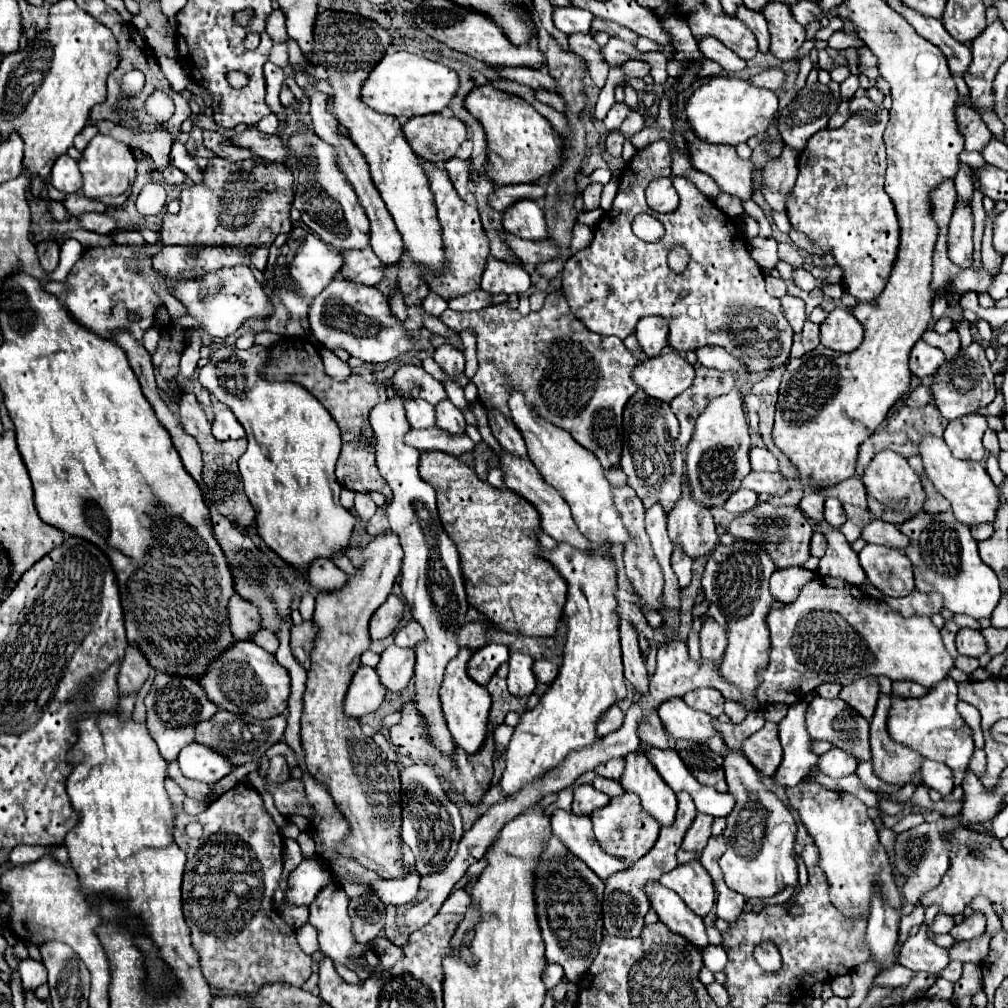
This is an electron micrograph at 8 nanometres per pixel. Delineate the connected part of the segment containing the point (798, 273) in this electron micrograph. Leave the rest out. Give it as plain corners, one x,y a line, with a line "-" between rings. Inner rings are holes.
794,268
794,284
798,288
810,292
810,290
814,290
818,286
818,280
810,272
806,272
804,268

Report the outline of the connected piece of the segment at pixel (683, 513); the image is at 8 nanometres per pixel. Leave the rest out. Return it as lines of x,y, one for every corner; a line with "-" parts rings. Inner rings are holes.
688,482
682,484
682,498
668,514
668,534
672,544
682,548
692,560
706,556
718,544
714,518
708,508
692,500

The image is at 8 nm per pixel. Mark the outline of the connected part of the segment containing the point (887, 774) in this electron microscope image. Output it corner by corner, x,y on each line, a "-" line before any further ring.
882,694
870,722
870,746
872,746
872,766
880,780
888,784
922,784
922,756
908,746
896,744
886,732
886,720
890,710
890,696

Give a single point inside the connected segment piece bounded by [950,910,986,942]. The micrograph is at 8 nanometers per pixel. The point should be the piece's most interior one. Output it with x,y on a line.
974,926

